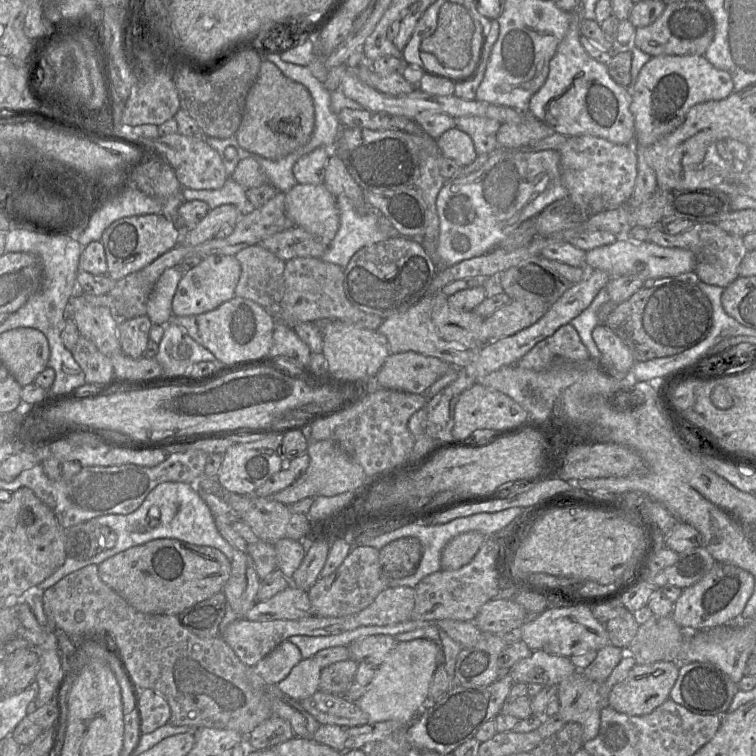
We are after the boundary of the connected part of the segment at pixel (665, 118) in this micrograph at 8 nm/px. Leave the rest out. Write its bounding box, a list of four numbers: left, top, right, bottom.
[627,55,733,207]

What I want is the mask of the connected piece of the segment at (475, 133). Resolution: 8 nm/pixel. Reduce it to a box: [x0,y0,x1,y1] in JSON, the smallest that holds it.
[455,116,501,155]

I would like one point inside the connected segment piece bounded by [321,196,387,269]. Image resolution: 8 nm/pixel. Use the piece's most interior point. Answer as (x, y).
(356, 231)

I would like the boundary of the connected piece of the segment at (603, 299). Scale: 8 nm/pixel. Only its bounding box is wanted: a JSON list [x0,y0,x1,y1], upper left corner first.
[570,287,610,364]

